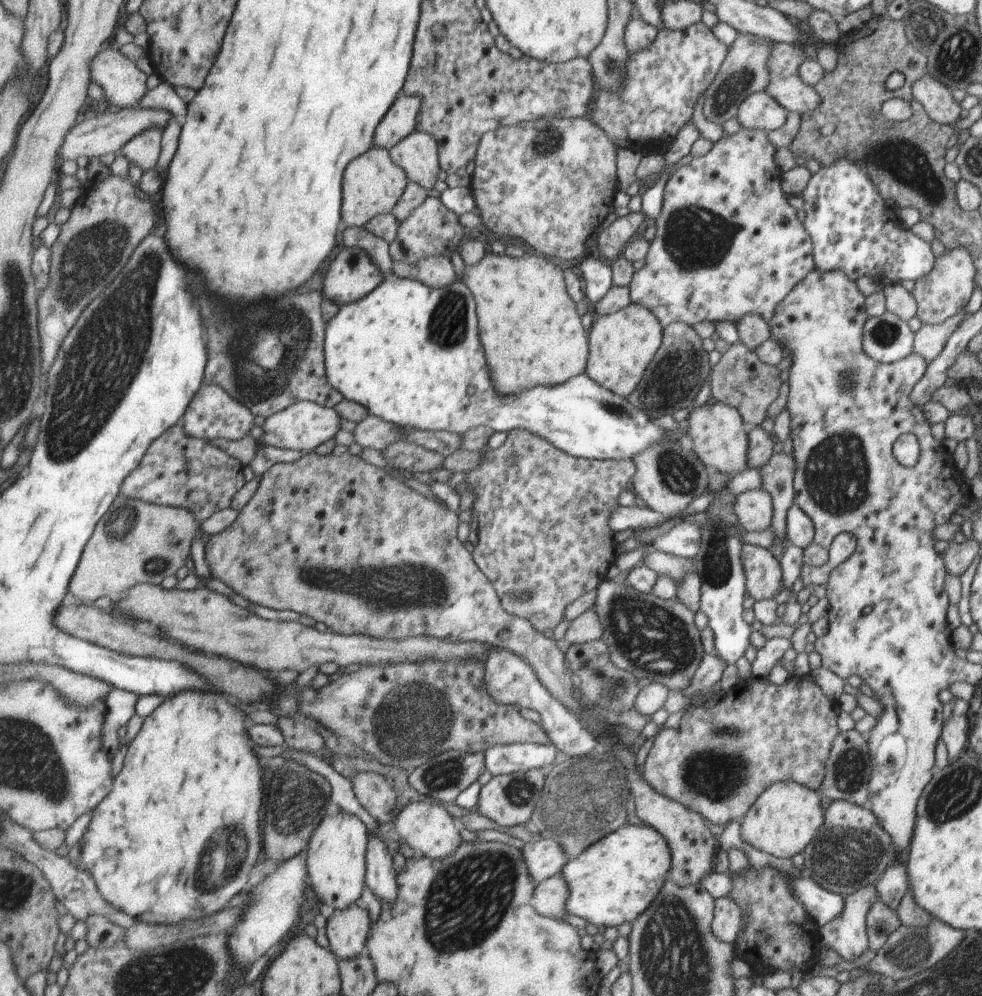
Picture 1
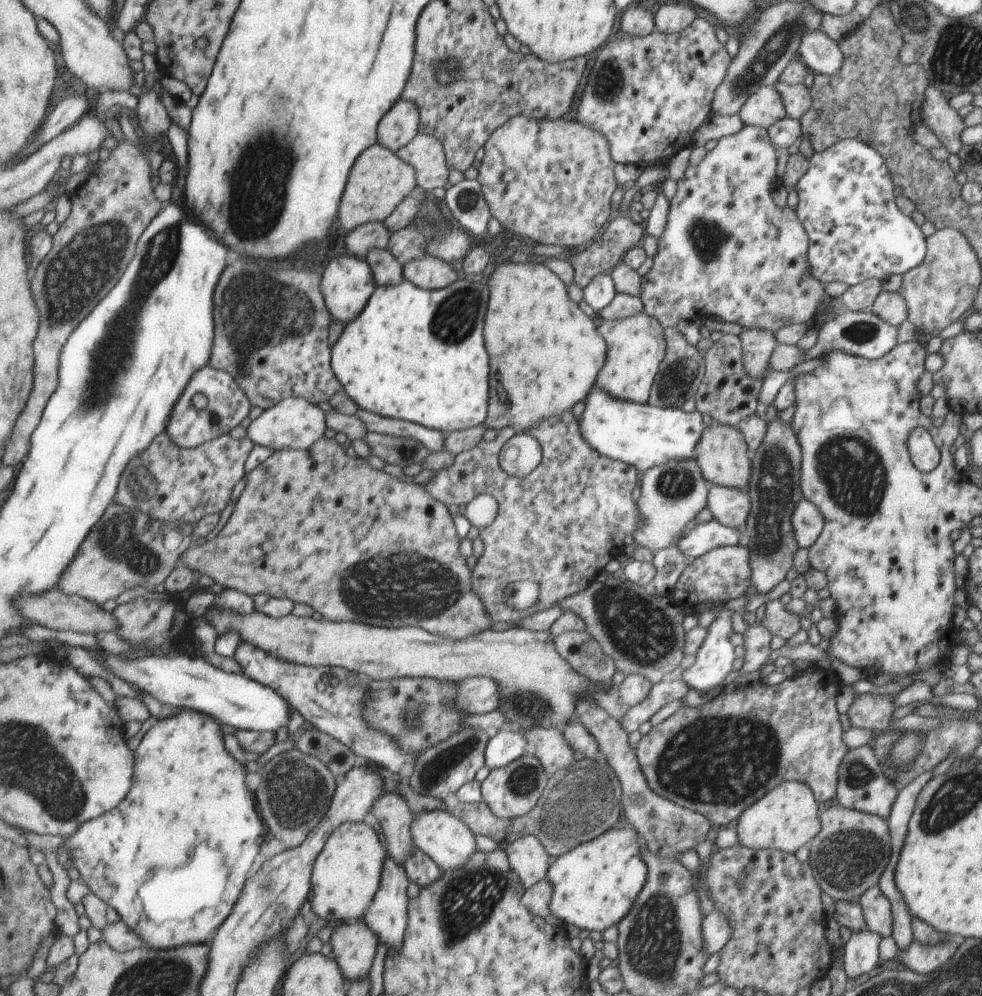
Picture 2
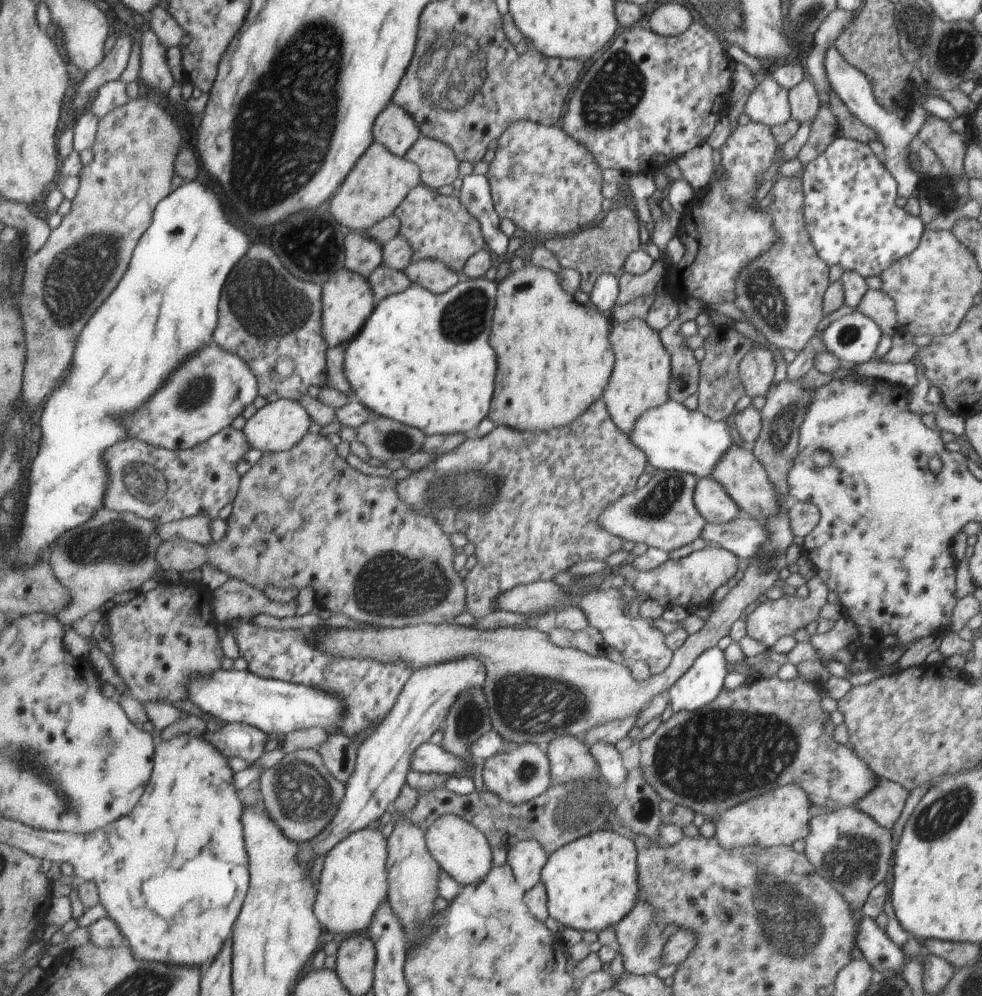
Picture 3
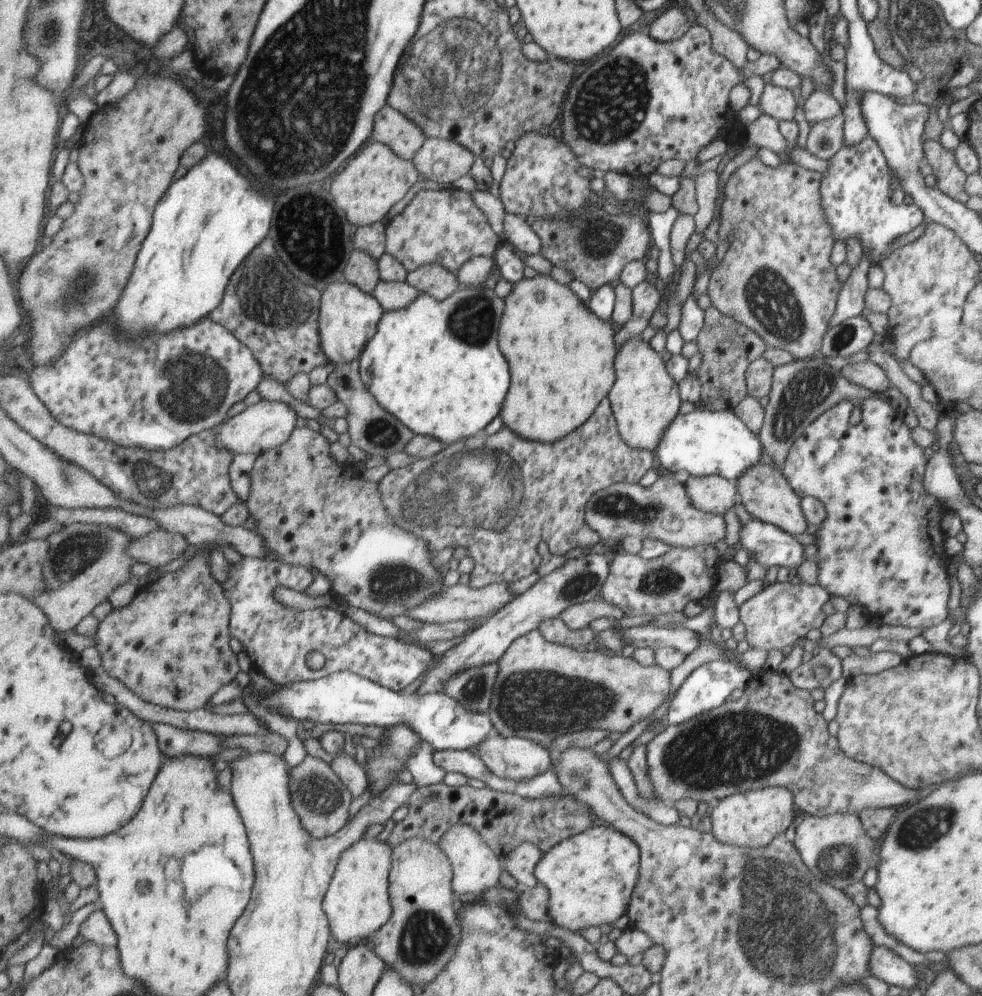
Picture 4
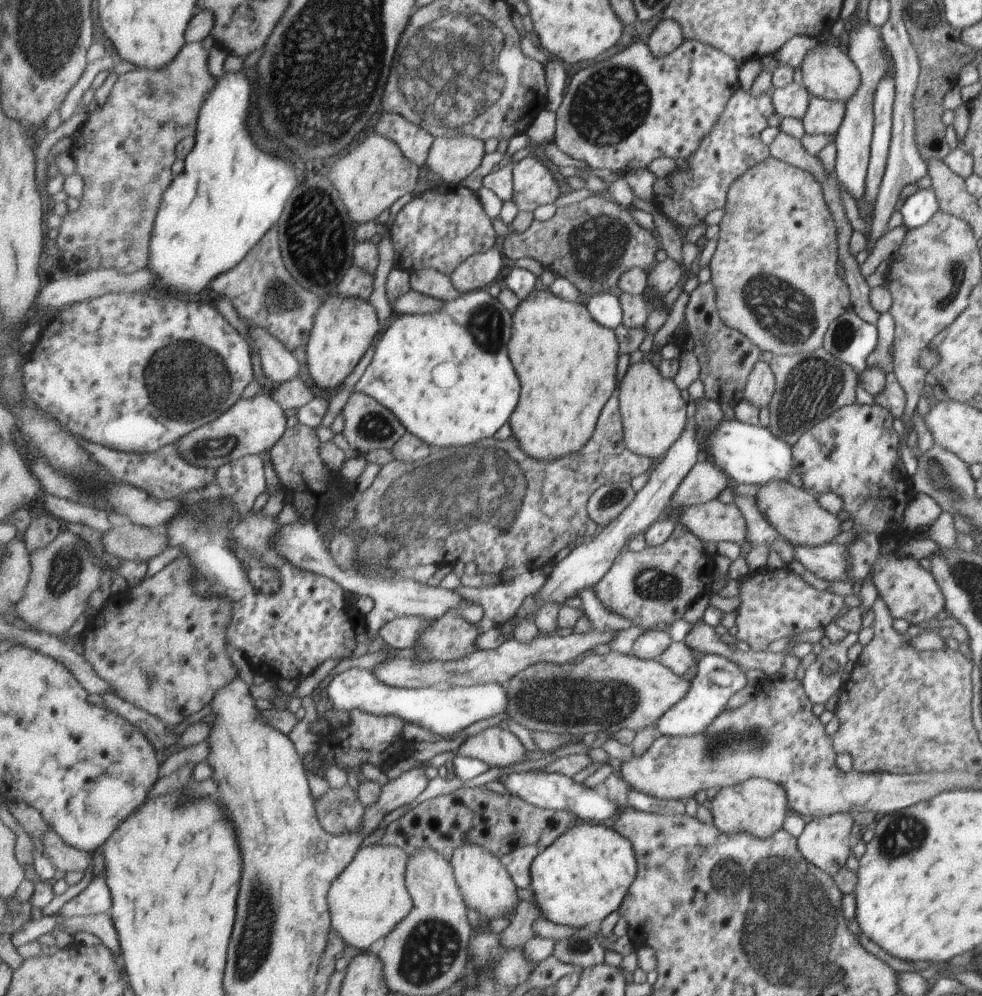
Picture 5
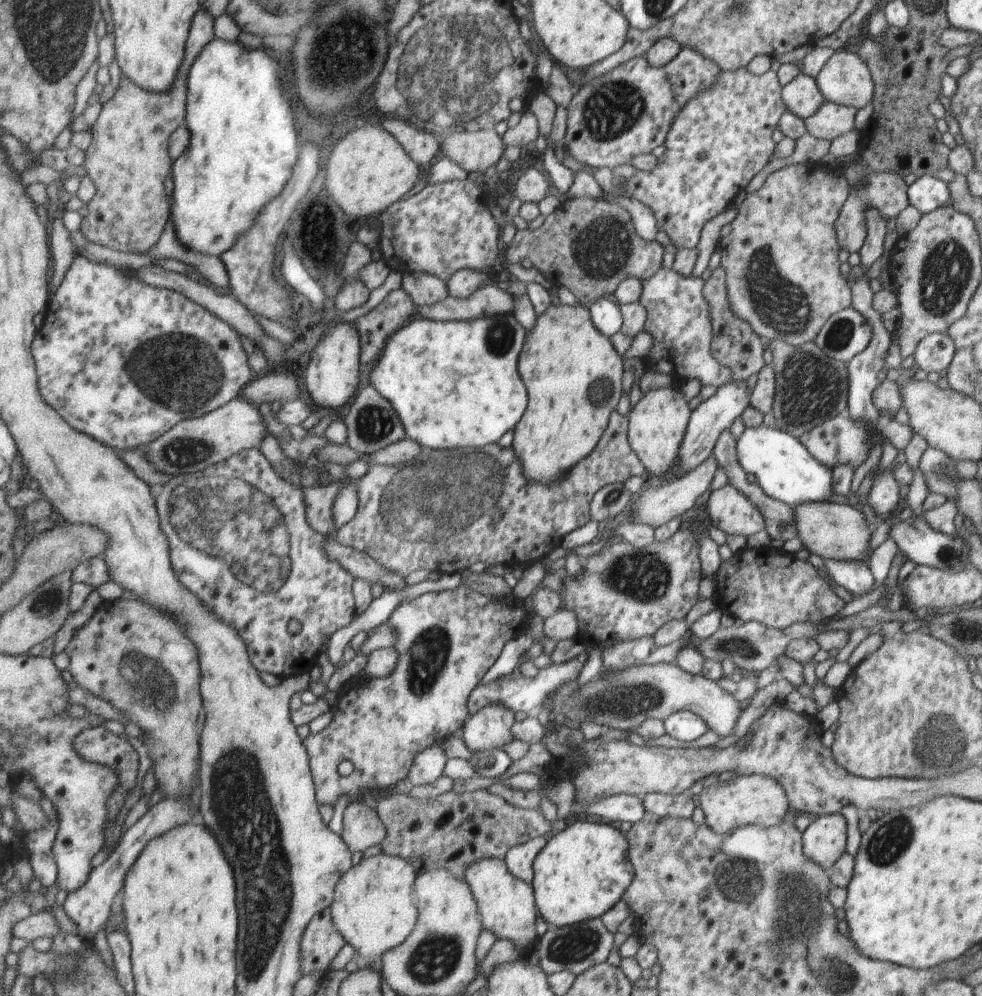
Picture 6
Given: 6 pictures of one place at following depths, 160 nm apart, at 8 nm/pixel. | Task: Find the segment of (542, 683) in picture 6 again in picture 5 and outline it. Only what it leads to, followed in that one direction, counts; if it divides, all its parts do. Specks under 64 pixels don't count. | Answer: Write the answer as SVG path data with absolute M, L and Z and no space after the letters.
M349 668L335 675L327 686L331 707L339 712L355 709L375 716L393 715L407 723L417 724L425 730L444 738L453 738L465 728L481 720L489 720L506 712L509 695L505 685L487 683L472 687L449 687L447 685L426 689L404 689L385 684L373 671L363 668Z

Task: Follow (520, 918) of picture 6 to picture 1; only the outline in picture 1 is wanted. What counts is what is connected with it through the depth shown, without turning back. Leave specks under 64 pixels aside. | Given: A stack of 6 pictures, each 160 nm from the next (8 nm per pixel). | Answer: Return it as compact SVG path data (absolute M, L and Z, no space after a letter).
M425 799L406 805L396 816L394 833L417 854L441 860L455 854L461 847L461 822L449 815L440 802Z

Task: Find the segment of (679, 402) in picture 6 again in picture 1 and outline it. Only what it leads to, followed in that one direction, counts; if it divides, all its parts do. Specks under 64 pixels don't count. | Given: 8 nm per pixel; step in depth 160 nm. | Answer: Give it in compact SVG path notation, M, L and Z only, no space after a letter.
M629 303L625 308L608 315L593 314L589 334L589 356L585 363L586 375L603 388L623 397L634 391L643 376L643 371L662 339L662 325L657 317L637 303Z

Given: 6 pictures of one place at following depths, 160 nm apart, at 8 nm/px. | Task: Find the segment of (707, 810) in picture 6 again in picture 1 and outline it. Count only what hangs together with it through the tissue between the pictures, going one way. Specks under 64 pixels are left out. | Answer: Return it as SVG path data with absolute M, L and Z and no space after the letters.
M778 781L758 796L757 802L744 815L739 832L744 842L753 848L777 858L791 858L805 848L815 830L824 823L823 815L813 790L795 781Z

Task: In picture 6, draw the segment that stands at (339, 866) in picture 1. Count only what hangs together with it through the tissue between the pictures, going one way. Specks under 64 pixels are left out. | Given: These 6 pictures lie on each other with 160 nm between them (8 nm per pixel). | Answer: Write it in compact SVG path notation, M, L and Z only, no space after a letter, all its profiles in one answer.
M381 852L361 859L343 876L330 908L335 926L359 955L369 958L386 955L413 934L420 918L416 897L419 873L416 866L401 856Z

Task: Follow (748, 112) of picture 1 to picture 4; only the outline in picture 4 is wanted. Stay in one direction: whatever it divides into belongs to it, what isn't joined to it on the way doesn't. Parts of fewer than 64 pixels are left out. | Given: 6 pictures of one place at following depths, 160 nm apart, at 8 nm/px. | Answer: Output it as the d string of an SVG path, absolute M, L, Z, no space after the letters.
M773 83L763 85L756 104L757 109L777 121L790 121L795 116L795 100L791 88L778 87Z

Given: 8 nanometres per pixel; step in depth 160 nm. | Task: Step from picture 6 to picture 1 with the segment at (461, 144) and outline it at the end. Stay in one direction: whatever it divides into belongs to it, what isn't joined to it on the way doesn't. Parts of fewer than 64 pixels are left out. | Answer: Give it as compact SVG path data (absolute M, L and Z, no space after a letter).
M415 130L390 149L390 155L395 164L402 166L406 170L411 181L420 184L427 190L431 190L435 186L435 182L437 182L437 174L439 174L439 169L442 166L438 148L438 140L430 132Z

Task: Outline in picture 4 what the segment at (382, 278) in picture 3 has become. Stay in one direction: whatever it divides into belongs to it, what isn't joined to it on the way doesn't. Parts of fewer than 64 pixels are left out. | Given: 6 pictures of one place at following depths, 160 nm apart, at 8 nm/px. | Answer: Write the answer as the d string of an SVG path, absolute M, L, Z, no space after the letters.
M383 279L377 283L375 290L372 292L387 312L405 308L420 293L418 288L415 288L408 280L403 282L387 282Z

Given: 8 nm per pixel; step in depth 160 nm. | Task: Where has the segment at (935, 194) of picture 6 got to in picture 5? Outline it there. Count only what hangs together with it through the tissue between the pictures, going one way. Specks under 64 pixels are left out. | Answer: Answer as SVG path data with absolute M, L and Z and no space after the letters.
M919 189L908 196L900 207L902 224L907 229L921 226L937 210L938 202L931 189Z

